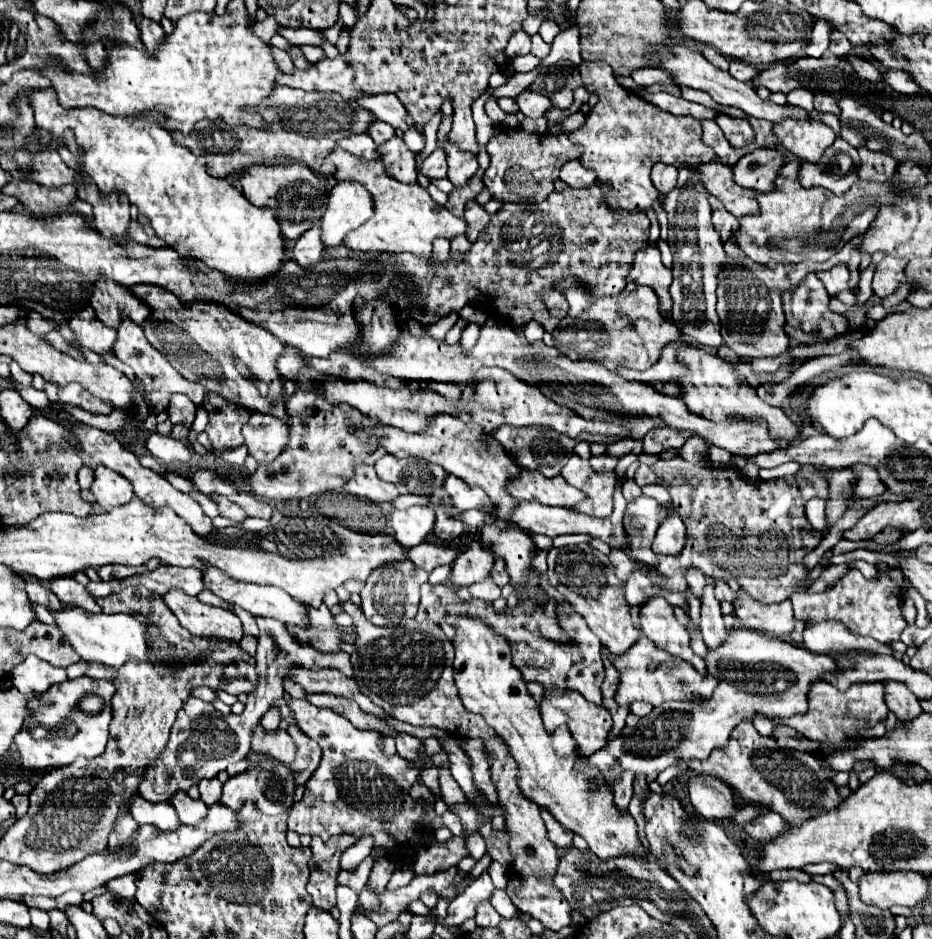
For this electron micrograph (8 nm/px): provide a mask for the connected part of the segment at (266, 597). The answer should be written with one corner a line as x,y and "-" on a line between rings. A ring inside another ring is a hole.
208,567
202,571
204,573
204,587
208,591
212,591
214,595
218,595
220,599
228,601
230,605
238,605
246,611
250,611
252,615
260,615
260,617
274,617
282,623
296,623
296,625
304,625
306,621
306,611
304,607
294,601
286,591
278,589
278,587
272,587
272,585
258,585
258,583
246,583
246,581
236,581
232,577
228,577
226,573
214,569
214,567

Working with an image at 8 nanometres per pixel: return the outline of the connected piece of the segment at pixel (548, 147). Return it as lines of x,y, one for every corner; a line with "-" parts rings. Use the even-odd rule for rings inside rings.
574,113
566,119
562,119
558,135
542,133
532,135
524,129
514,131
500,131
496,133
488,145
486,151
490,155
490,167
484,173
484,185
492,193
494,199
500,199
504,203
540,203
554,191
554,181
560,175
560,169
566,161
580,159
582,147
570,141
570,133
574,129
580,129
584,125
586,117
582,113

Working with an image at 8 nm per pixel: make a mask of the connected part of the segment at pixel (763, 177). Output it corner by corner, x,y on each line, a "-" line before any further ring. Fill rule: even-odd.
760,147
736,161
734,181
760,193
770,193
776,189
774,181
780,175
782,167
784,155
776,147

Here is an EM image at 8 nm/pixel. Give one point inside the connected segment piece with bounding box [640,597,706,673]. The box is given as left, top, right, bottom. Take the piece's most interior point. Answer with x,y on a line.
657,617

